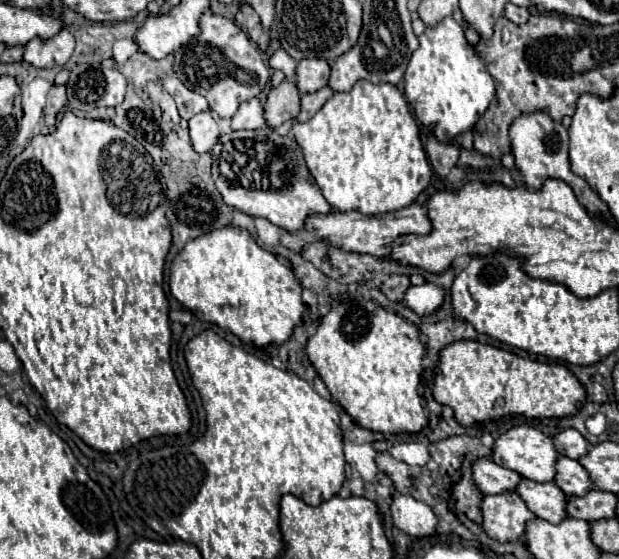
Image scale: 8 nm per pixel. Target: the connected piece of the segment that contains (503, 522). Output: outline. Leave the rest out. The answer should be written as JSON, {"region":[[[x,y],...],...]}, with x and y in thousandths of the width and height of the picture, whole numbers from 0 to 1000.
{"region":[[[835,880],[780,887],[780,948],[803,970],[835,970],[864,919]]]}

